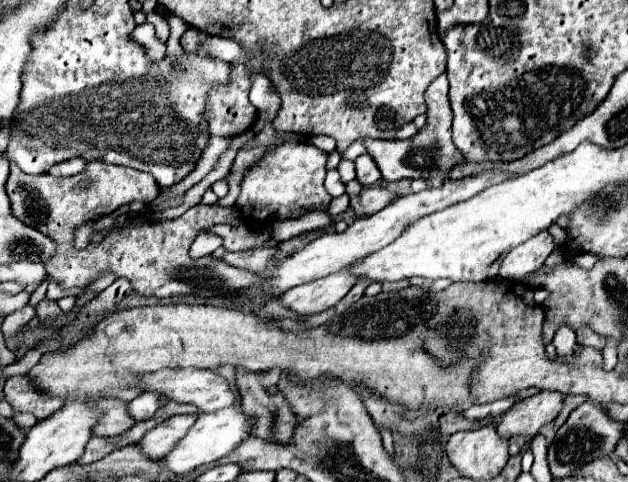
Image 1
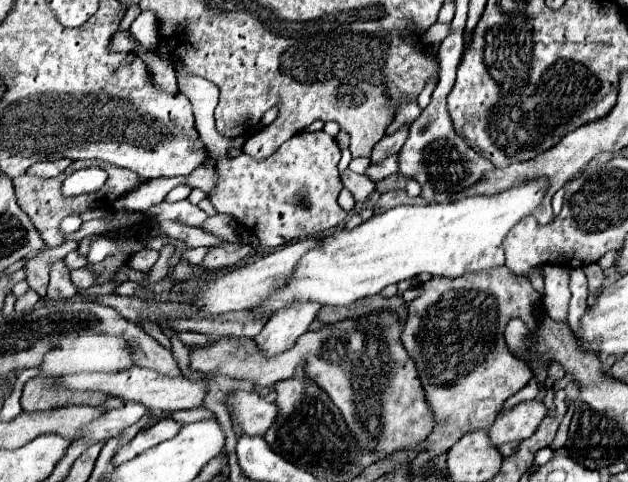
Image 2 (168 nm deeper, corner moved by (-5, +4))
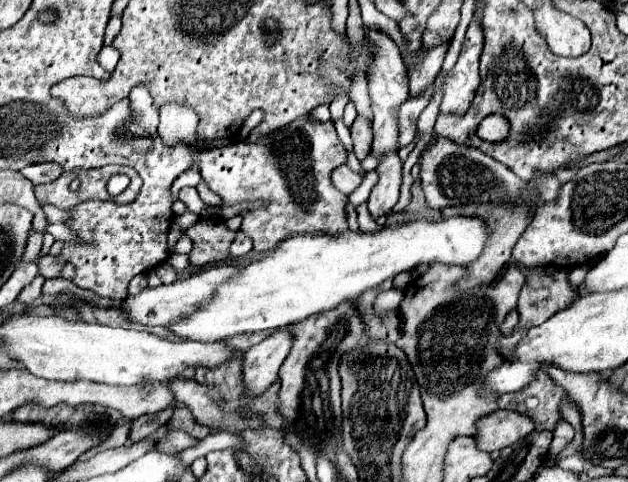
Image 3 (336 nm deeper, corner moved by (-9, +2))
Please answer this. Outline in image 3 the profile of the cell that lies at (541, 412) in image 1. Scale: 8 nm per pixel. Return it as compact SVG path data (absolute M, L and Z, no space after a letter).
M496 411L490 417L482 417L478 425L478 447L486 453L504 449L524 439L534 431L534 421L528 415L516 411Z

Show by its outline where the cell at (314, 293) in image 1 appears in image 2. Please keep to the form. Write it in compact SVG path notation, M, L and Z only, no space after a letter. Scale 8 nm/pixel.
M298 303L278 311L266 321L264 329L254 337L254 343L258 343L258 349L268 357L280 355L282 351L290 349L302 333L308 331L308 325L318 315L318 311L318 303Z

